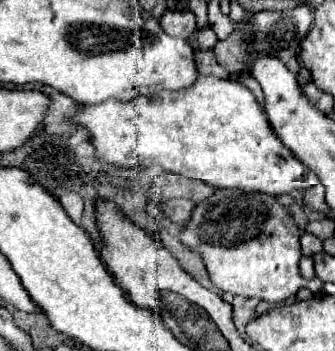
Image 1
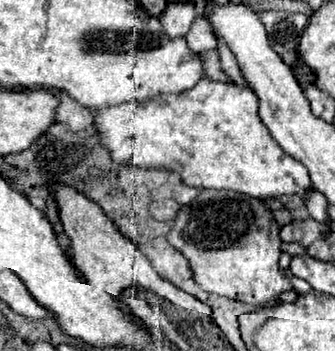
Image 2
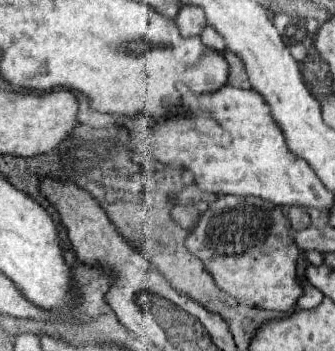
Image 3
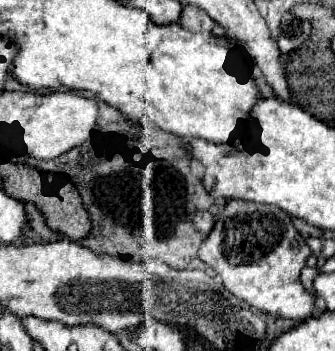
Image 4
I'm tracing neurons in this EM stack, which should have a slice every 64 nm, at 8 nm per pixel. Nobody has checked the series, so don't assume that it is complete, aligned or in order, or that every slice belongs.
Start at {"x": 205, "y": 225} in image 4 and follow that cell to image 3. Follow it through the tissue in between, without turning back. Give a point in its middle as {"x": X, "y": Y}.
{"x": 187, "y": 217}

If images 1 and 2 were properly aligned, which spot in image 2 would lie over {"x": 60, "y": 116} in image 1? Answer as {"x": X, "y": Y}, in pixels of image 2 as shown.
{"x": 58, "y": 115}

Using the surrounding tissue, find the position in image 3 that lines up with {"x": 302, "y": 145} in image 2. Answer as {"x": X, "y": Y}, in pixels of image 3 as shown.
{"x": 314, "y": 147}

